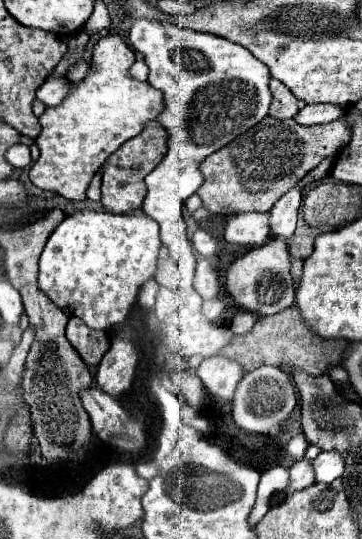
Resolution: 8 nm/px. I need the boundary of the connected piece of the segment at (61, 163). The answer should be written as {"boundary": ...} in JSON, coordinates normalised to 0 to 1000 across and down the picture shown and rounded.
{"boundary":[[[326,58],[287,65],[260,83],[254,121],[232,148],[204,158],[182,187],[127,202],[122,213],[108,217],[116,247],[97,263],[110,289],[80,314],[80,330],[99,347],[155,354],[199,373],[238,373],[238,351],[276,306],[343,262],[376,254],[409,224],[448,210],[448,169],[354,139],[365,121],[370,95],[348,87]]]}

